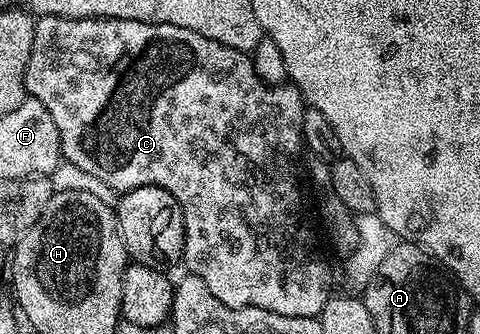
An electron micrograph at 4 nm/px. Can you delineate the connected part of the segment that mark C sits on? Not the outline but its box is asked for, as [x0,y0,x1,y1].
[24,16,334,318]

